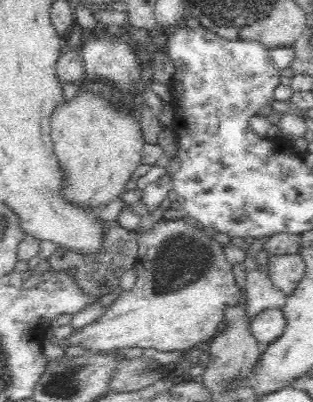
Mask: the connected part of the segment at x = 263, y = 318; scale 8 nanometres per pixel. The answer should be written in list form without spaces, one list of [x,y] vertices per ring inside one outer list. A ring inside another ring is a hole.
[[[265,310],[259,314],[258,318],[250,325],[251,333],[259,347],[265,352],[273,342],[276,342],[283,335],[286,326],[283,310]]]

